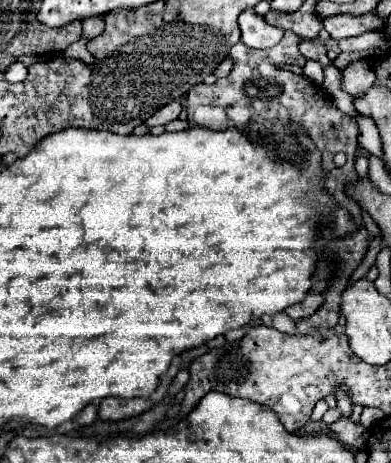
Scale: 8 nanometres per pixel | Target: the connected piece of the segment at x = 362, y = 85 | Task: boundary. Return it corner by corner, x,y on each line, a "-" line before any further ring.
357,61
349,65
347,71
343,71
343,91
349,91
353,99
365,95
365,91
373,85
373,81
375,81
375,71
367,61

